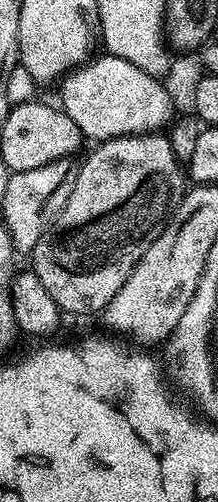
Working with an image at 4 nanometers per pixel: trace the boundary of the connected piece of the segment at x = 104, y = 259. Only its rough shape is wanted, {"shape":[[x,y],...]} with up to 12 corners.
{"shape":[[162,132],[99,142],[32,252],[94,314],[167,233],[188,174]]}

